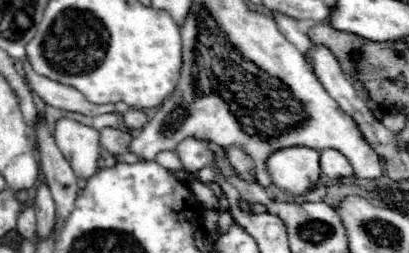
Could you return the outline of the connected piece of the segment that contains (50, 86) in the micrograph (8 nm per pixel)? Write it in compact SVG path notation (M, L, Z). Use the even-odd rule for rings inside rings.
M24 60L24 72L26 72L26 80L28 80L28 86L32 88L32 92L38 94L46 104L50 104L54 108L60 108L66 112L80 112L84 116L98 116L98 114L114 112L114 104L104 104L104 106L90 104L76 88L64 86L60 82L54 82L46 76L36 74L28 60Z

